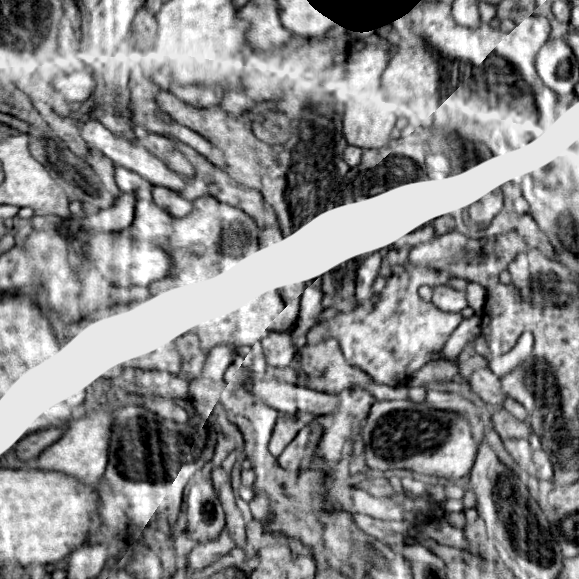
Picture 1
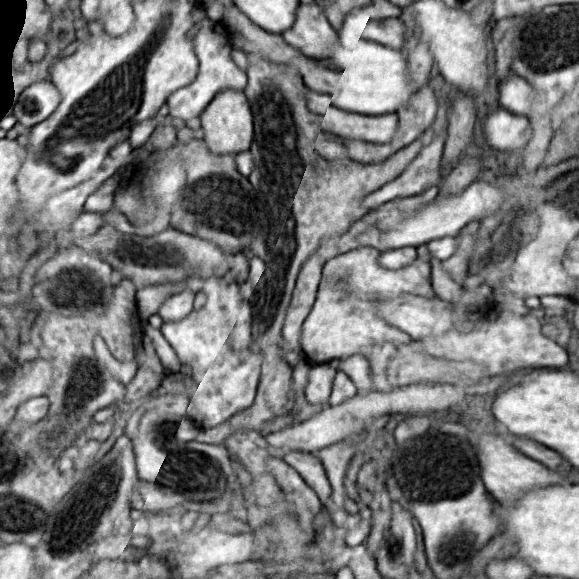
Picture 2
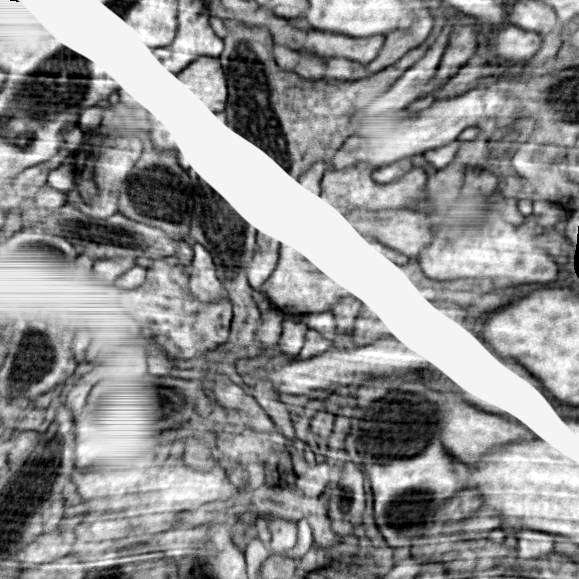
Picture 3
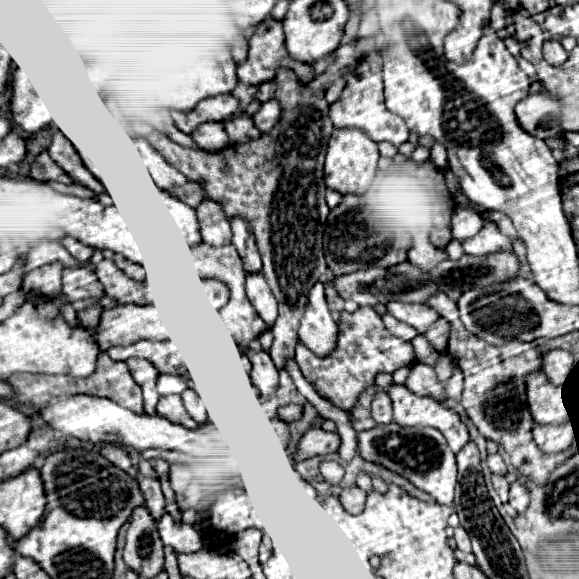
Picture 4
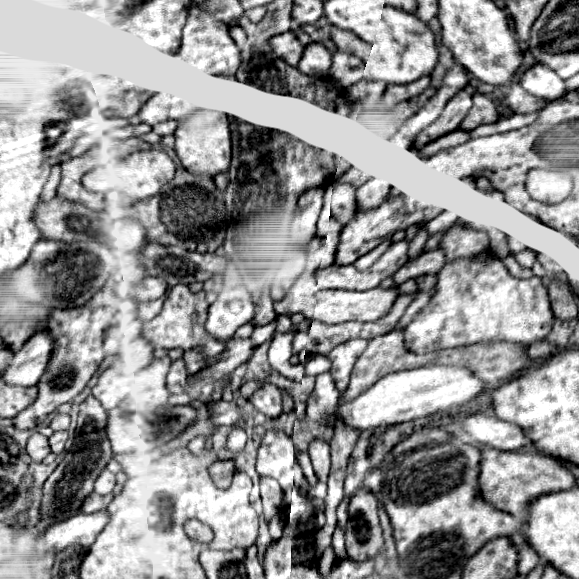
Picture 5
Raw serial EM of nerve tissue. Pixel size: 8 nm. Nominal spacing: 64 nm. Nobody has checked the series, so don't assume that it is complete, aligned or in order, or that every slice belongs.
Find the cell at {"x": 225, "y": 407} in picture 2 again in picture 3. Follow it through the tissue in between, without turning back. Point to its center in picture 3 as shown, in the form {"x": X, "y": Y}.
{"x": 184, "y": 327}

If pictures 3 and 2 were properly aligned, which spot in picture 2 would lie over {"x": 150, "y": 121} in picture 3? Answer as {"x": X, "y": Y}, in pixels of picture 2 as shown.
{"x": 201, "y": 129}

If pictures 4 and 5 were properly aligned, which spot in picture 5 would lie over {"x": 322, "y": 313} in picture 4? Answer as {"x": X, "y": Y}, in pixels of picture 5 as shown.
{"x": 226, "y": 293}

